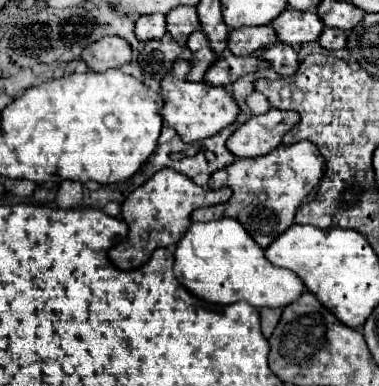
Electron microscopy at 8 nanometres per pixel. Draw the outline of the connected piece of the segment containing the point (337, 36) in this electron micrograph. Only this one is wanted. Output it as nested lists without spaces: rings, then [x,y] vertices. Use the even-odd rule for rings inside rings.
[[[325,28],[319,38],[319,44],[325,50],[341,50],[341,48],[345,48],[345,34],[337,28]]]

